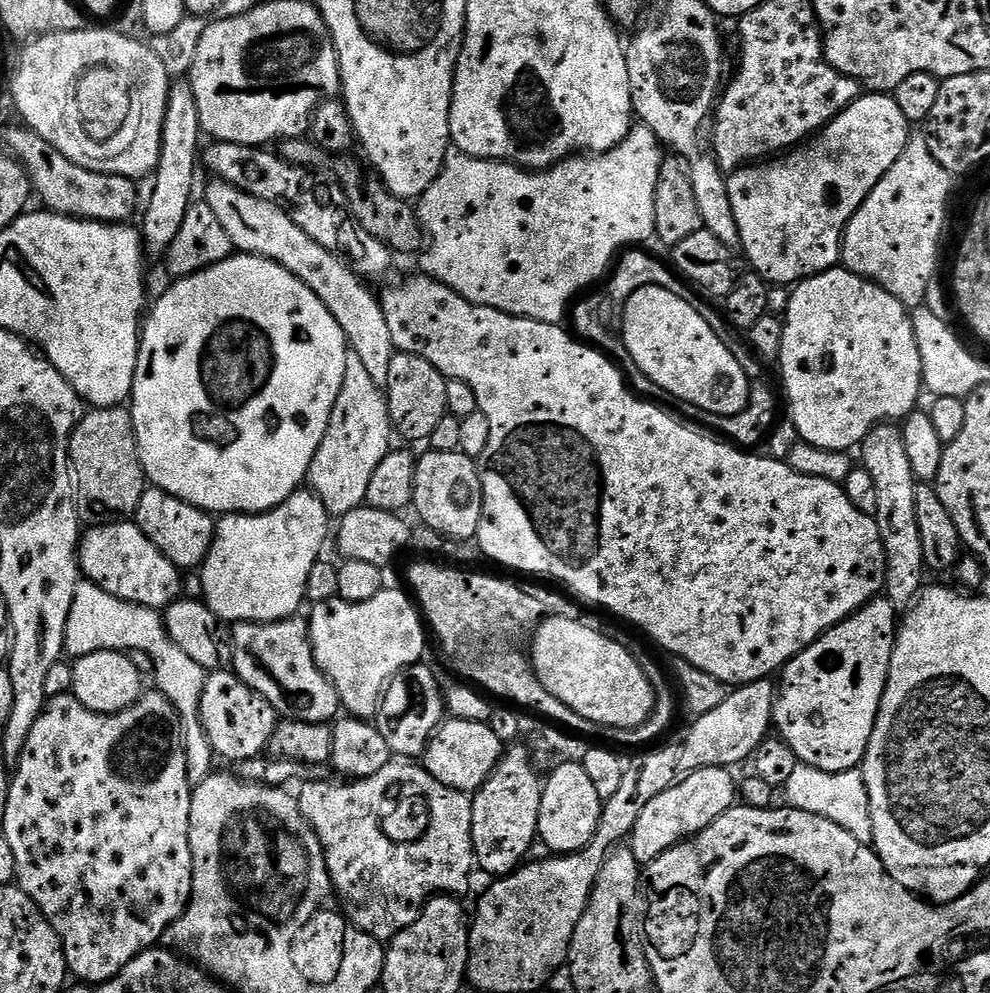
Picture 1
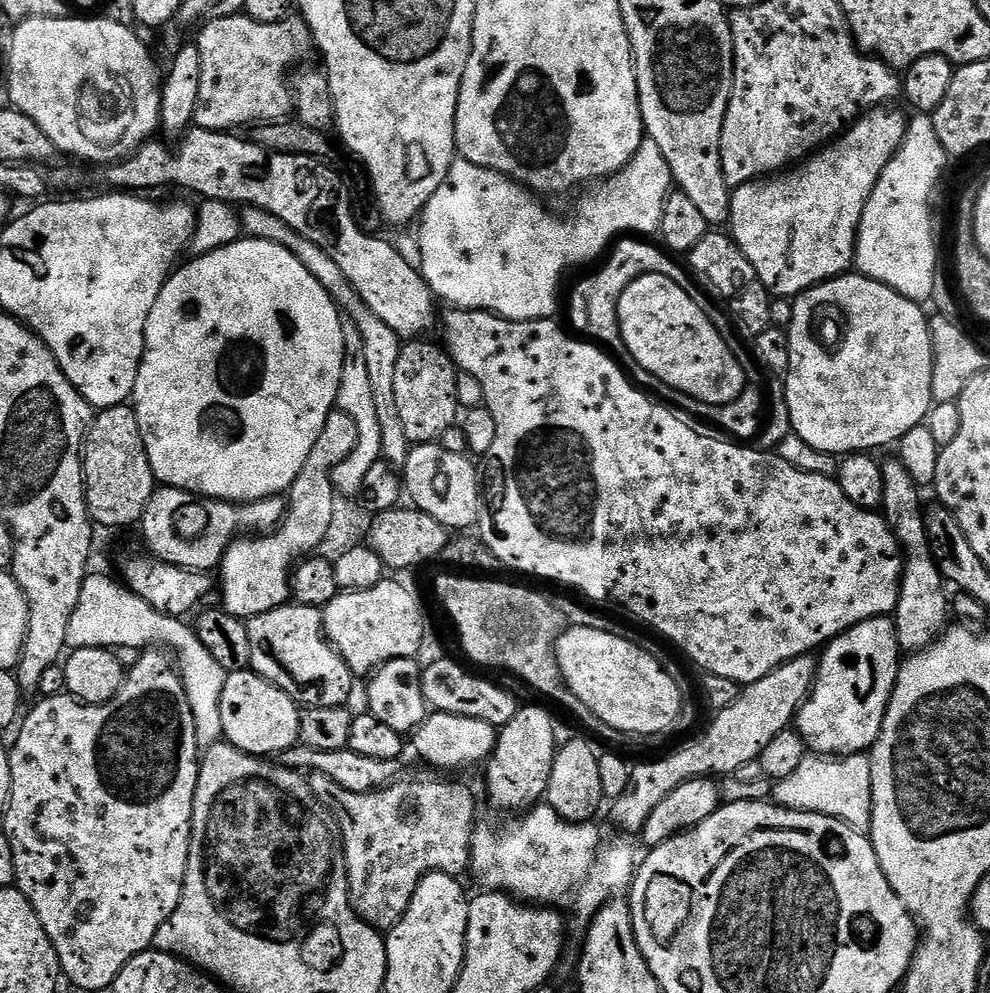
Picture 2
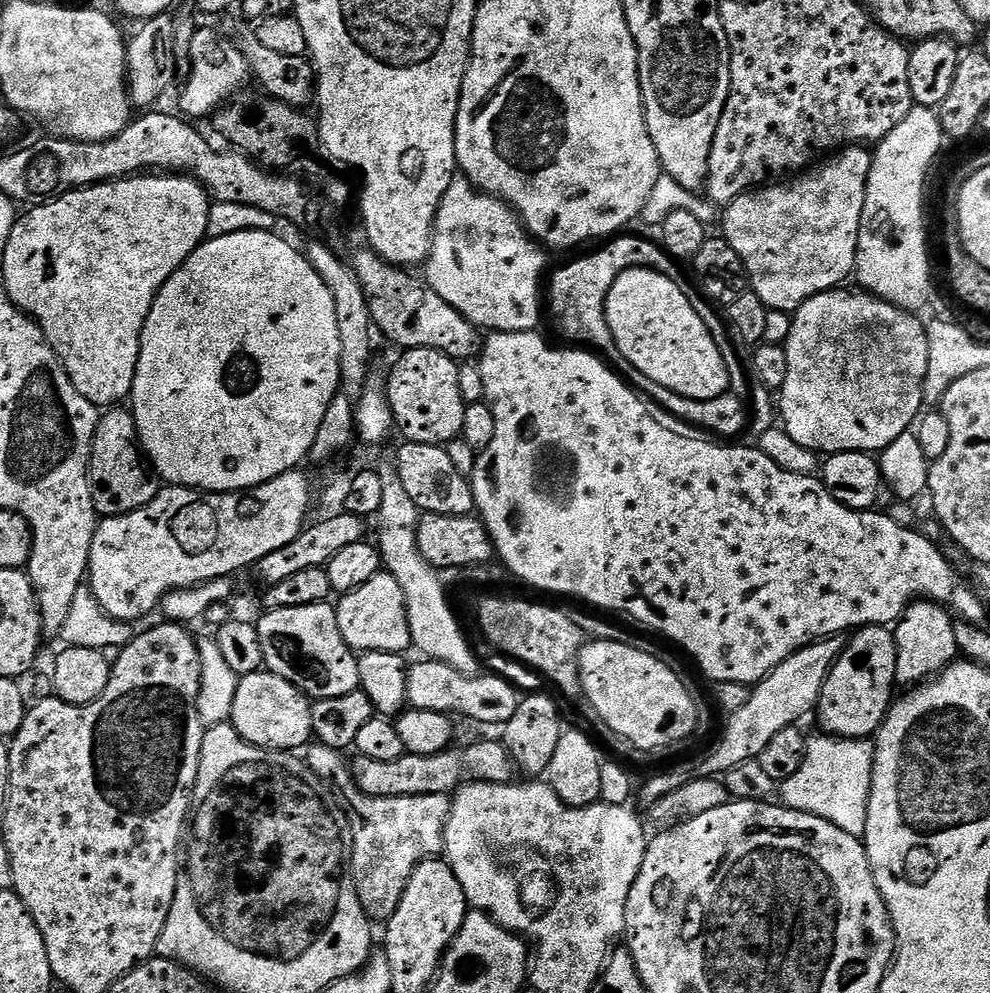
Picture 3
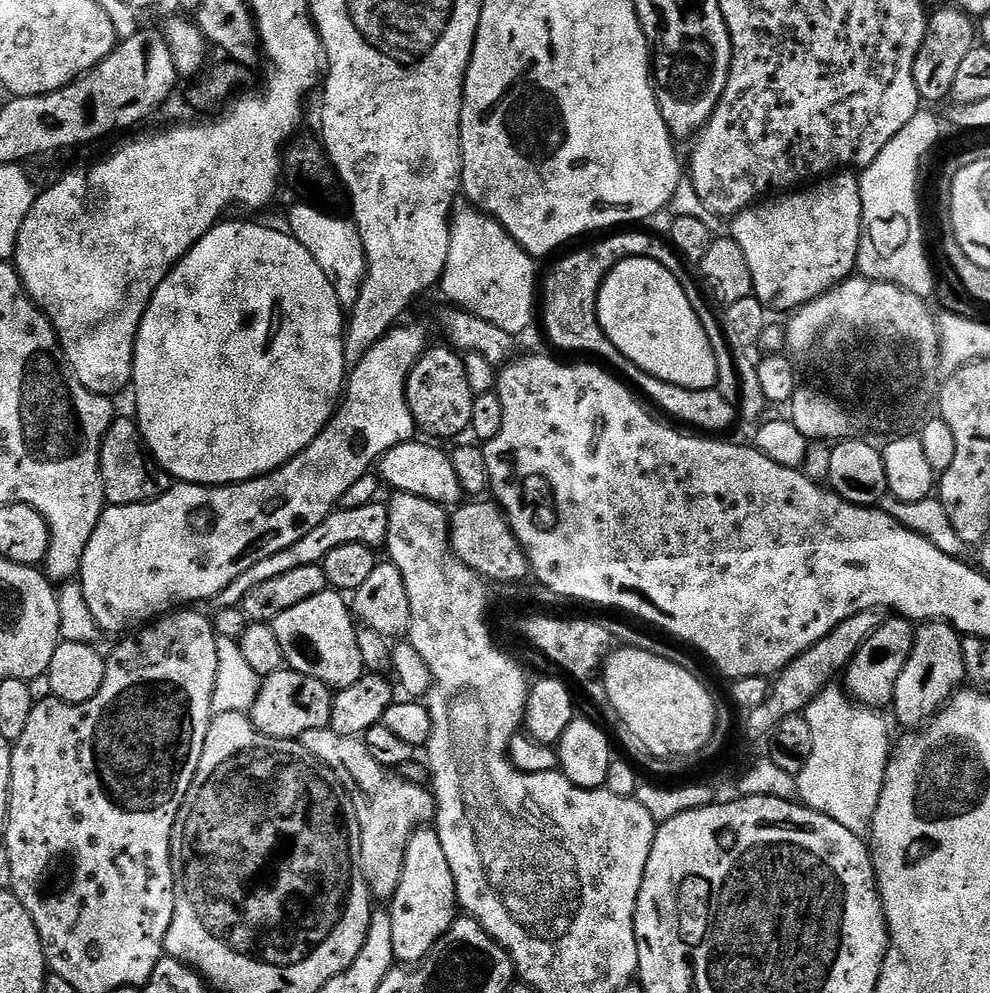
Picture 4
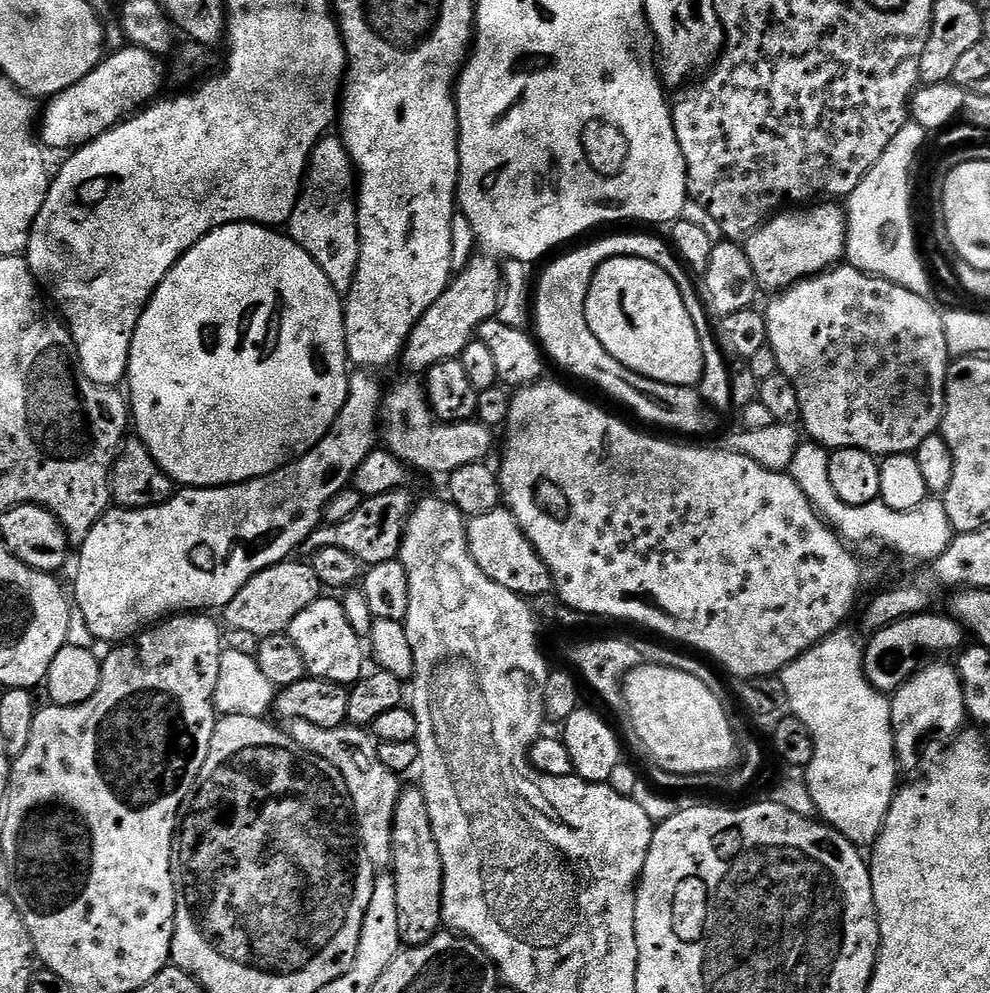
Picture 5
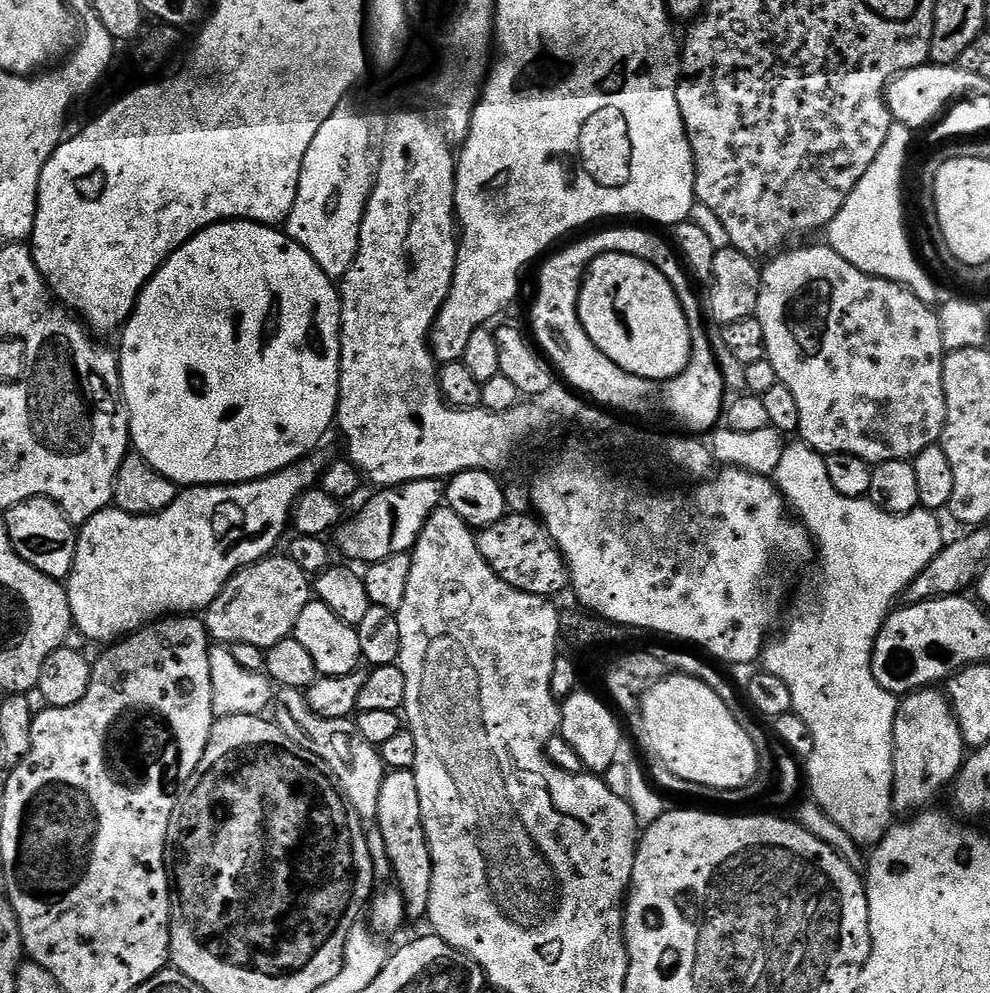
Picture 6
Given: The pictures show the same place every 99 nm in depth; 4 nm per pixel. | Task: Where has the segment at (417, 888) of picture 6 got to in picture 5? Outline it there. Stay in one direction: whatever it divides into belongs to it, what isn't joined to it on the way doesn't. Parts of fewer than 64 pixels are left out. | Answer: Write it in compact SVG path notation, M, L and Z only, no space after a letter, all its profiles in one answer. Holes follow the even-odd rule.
M405 787L398 798L392 823L392 862L390 871L396 877L398 890L398 934L401 945L415 946L430 942L442 928L442 854L434 838L434 826L419 787Z

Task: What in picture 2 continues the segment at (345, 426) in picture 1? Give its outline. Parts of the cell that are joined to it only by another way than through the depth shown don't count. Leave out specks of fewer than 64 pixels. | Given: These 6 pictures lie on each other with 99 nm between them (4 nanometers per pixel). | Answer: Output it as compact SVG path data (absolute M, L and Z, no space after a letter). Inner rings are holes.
M348 322L344 325L344 365L336 403L341 411L354 420L358 440L354 450L338 466L334 466L331 477L335 491L349 498L359 497L362 481L370 471L370 466L382 460L382 430L378 427L378 414L374 410L374 397L370 393L370 377L366 371L366 358L362 354L362 334L356 324Z

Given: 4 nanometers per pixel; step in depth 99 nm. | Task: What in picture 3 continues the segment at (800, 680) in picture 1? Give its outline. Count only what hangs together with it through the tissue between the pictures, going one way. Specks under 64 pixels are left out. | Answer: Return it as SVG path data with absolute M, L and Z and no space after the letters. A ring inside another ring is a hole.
M869 626L859 629L845 643L842 654L834 662L826 682L822 686L818 717L825 733L846 740L863 740L880 731L885 716L893 703L892 688L896 684L896 638L887 627Z

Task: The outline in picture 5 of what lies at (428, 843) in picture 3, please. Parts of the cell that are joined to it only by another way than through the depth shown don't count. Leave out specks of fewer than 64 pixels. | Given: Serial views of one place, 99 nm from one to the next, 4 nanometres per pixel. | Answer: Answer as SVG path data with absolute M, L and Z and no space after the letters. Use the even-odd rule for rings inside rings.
M305 720L291 721L290 734L294 742L298 742L298 746L330 762L330 766L334 766L334 770L342 774L348 796L352 800L354 827L360 837L362 850L376 869L387 869L392 862L392 823L402 783L400 784L401 777L398 773L382 766L378 758L377 741L360 726L323 728Z

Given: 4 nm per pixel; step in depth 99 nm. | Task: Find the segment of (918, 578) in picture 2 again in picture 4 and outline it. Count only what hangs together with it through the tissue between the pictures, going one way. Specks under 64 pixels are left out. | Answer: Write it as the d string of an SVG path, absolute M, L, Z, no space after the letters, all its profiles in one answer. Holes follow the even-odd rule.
M924 622L915 629L915 634L906 666L902 674L898 674L898 686L894 686L890 705L891 711L896 711L896 720L904 730L923 728L961 691L966 680L966 662L962 662L962 637L956 629L949 624Z

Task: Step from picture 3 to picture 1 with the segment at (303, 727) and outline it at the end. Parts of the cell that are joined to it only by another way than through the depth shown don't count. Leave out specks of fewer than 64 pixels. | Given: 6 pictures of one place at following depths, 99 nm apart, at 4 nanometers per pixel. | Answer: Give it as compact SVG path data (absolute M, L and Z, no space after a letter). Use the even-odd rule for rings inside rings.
M221 670L207 673L200 703L200 721L210 738L210 746L216 751L217 757L224 759L225 756L226 759L232 760L231 762L239 762L261 755L267 749L278 723L278 713L270 702L266 702L266 698L262 698L262 694L258 694L246 682L242 682L242 678L235 672Z

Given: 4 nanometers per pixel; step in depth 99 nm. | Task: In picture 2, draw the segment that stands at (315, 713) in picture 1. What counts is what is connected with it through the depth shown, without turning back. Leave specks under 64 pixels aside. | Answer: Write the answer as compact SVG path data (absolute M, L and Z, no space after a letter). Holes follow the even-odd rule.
M287 602L280 608L270 609L268 613L248 618L246 623L250 638L251 671L278 686L278 690L290 694L292 701L304 708L342 708L349 703L354 674L339 652L328 643L321 609Z

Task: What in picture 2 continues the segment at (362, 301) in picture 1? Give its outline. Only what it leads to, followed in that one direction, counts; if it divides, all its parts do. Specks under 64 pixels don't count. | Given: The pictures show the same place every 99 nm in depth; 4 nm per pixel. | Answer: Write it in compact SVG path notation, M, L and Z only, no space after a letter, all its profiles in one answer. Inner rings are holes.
M245 207L242 212L242 228L249 237L257 240L269 240L275 244L281 244L284 248L290 249L295 256L322 282L322 286L332 295L337 305L343 308L345 313L350 315L351 323L358 326L362 334L362 354L366 358L366 371L370 377L372 397L374 397L374 410L378 414L378 427L382 430L382 456L387 463L393 466L402 466L406 462L410 451L410 445L406 438L406 429L402 427L402 417L398 414L398 402L394 402L394 369L398 366L398 354L402 347L402 337L390 326L386 326L380 318L374 318L370 310L356 296L356 291L346 282L342 270L334 266L334 262L314 242L302 238L286 222L274 218L274 214L266 214L266 210Z

